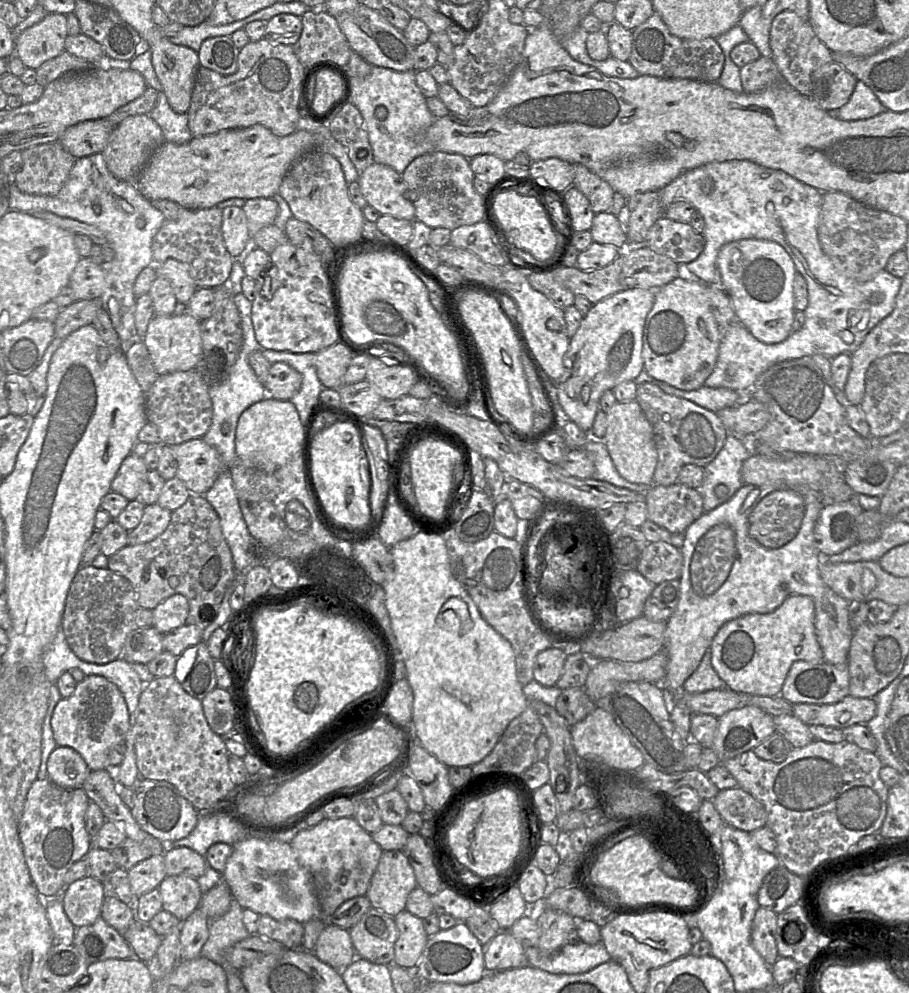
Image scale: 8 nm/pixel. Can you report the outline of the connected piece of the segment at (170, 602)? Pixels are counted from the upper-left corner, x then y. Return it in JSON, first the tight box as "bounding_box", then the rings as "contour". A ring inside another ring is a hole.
{"bounding_box":[152,594,189,634],"contour":[[[175,594],[163,600],[152,612],[152,626],[160,633],[167,634],[186,623],[189,613],[188,600],[181,594]]]}

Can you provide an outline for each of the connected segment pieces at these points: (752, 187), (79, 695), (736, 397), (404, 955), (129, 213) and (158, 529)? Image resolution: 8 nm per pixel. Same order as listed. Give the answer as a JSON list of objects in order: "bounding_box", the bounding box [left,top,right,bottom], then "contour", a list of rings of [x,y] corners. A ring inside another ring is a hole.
[{"bounding_box":[660,160,855,295],"contour":[[[748,160],[711,162],[684,172],[660,192],[664,211],[675,200],[686,200],[703,216],[704,249],[694,261],[685,265],[691,274],[708,286],[721,287],[717,256],[723,245],[742,239],[767,240],[779,244],[787,252],[778,237],[777,240],[774,239],[779,234],[787,242],[816,240],[820,253],[828,260],[833,273],[839,278],[827,280],[827,285],[837,289],[839,295],[852,293],[855,288],[855,280],[841,274],[821,248],[818,223],[823,193],[781,170],[769,169]],[[706,178],[713,181],[711,194],[702,191],[702,182]]]},{"bounding_box":[51,675,131,770],"contour":[[[89,675],[77,683],[71,696],[57,703],[51,718],[51,728],[57,745],[76,750],[90,770],[102,770],[109,767],[108,750],[124,741],[131,728],[131,718],[119,688],[105,677]]]},{"bounding_box":[633,369,753,413],"contour":[[[644,369],[633,381],[636,385],[642,383],[652,383],[661,388],[667,394],[684,398],[715,413],[725,407],[734,407],[753,399],[752,391],[735,391],[728,388],[711,388],[706,385],[691,391],[680,390],[663,381],[656,380]]]},{"bounding_box":[394,910,429,970],"contour":[[[403,910],[394,917],[398,939],[394,947],[394,964],[414,970],[419,963],[429,936],[423,920]]]},{"bounding_box":[10,154,166,354],"contour":[[[92,154],[78,158],[62,189],[53,196],[30,195],[21,192],[15,183],[10,185],[10,210],[47,211],[62,218],[69,218],[93,225],[101,230],[111,248],[115,251],[115,259],[111,263],[100,265],[105,271],[105,287],[99,301],[108,313],[111,324],[121,341],[121,349],[126,354],[128,348],[138,337],[134,312],[137,298],[133,292],[138,275],[148,266],[153,265],[153,238],[166,219],[136,188],[135,183],[115,178],[108,170],[103,154]],[[143,217],[145,226],[138,229],[136,219]]]},{"bounding_box":[127,503,172,546],"contour":[[[157,503],[144,507],[139,525],[128,531],[127,545],[134,546],[154,540],[162,534],[170,523],[172,512]]]}]

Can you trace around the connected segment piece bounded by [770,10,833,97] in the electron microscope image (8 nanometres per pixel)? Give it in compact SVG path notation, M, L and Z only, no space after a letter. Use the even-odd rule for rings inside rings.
M784 10L774 19L770 31L772 59L783 79L799 93L809 97L811 75L822 65L833 61L833 53L818 38L811 23L803 20L795 12Z

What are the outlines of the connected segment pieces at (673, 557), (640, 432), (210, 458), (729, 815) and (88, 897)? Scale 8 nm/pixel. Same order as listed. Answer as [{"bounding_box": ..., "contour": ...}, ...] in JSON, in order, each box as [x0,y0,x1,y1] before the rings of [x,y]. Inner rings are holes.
[{"bounding_box":[636,542,683,584],"contour":[[[650,542],[644,549],[636,570],[652,584],[679,580],[683,556],[680,548],[668,542]]]},{"bounding_box":[602,400,657,484],"contour":[[[636,400],[616,402],[606,413],[607,428],[602,439],[618,473],[627,481],[653,484],[657,450],[652,427]]]},{"bounding_box":[171,438,224,495],"contour":[[[202,438],[171,445],[171,449],[178,462],[176,477],[191,494],[205,495],[224,470],[217,450]]]},{"bounding_box":[712,787,767,832],"contour":[[[740,787],[719,790],[712,801],[723,821],[734,828],[752,832],[767,824],[763,804]]]},{"bounding_box":[60,876,104,928],"contour":[[[91,876],[65,886],[60,898],[64,912],[76,928],[93,924],[101,917],[104,888],[102,882]]]}]

